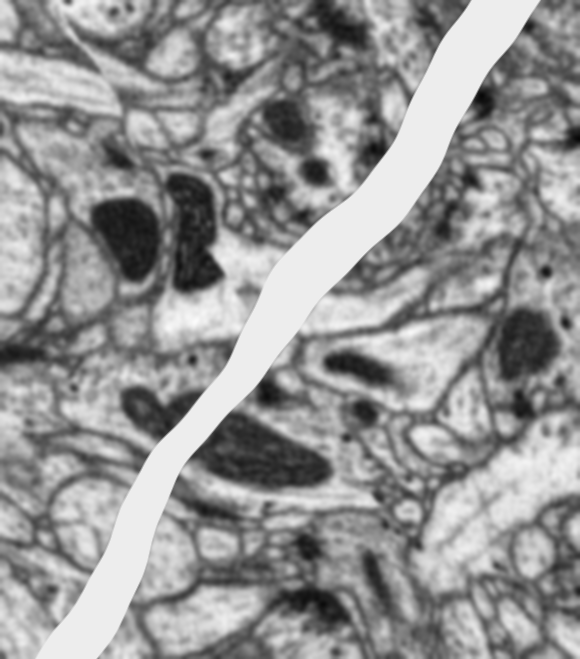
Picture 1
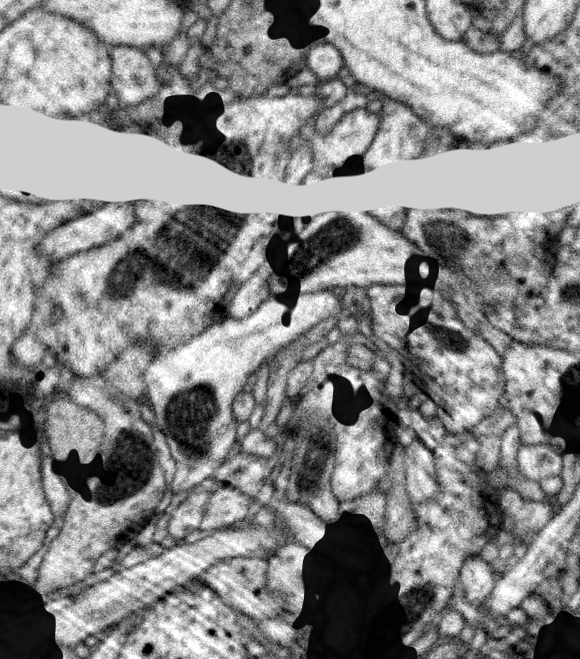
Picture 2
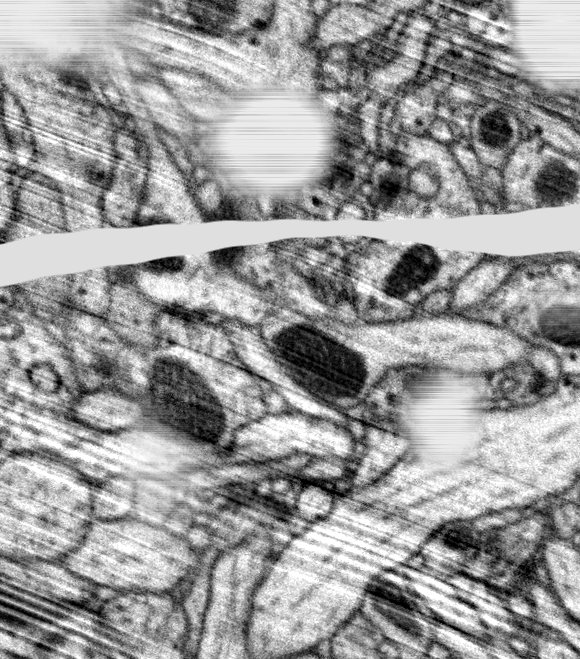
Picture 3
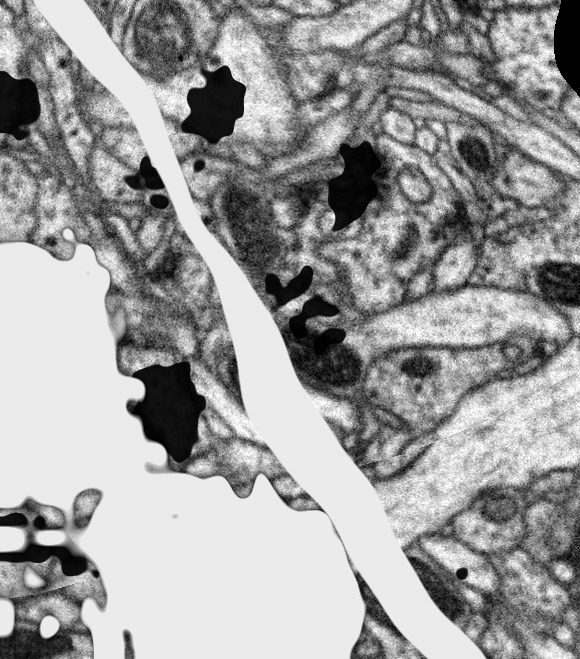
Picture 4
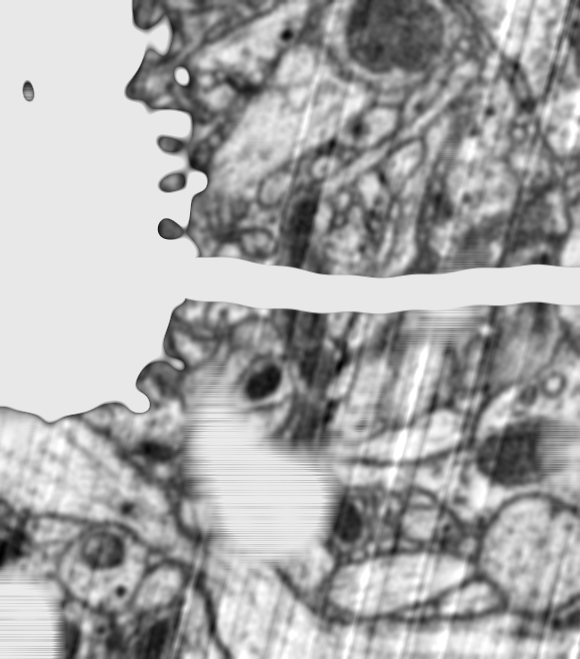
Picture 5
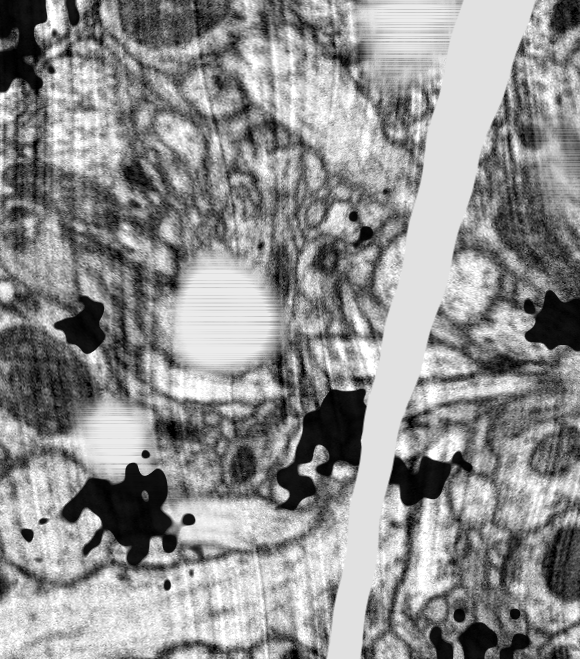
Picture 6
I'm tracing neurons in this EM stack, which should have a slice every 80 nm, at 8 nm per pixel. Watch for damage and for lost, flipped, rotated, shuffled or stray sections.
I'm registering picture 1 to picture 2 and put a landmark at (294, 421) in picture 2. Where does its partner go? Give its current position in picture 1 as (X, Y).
(275, 172)

